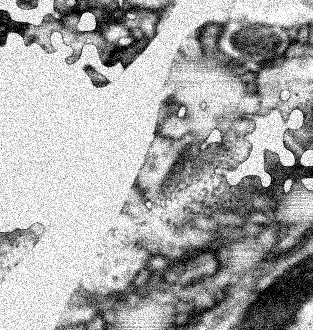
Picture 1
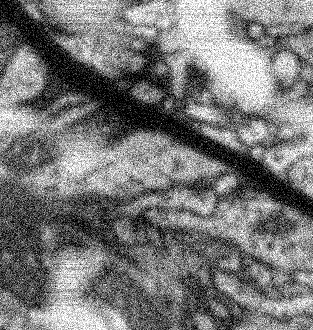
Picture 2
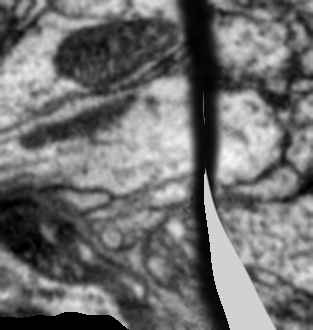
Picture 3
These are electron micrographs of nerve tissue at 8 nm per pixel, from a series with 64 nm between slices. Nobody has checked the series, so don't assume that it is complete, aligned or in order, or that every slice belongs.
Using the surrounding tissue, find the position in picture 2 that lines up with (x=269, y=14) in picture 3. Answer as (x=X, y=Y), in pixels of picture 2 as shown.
(x=258, y=37)

